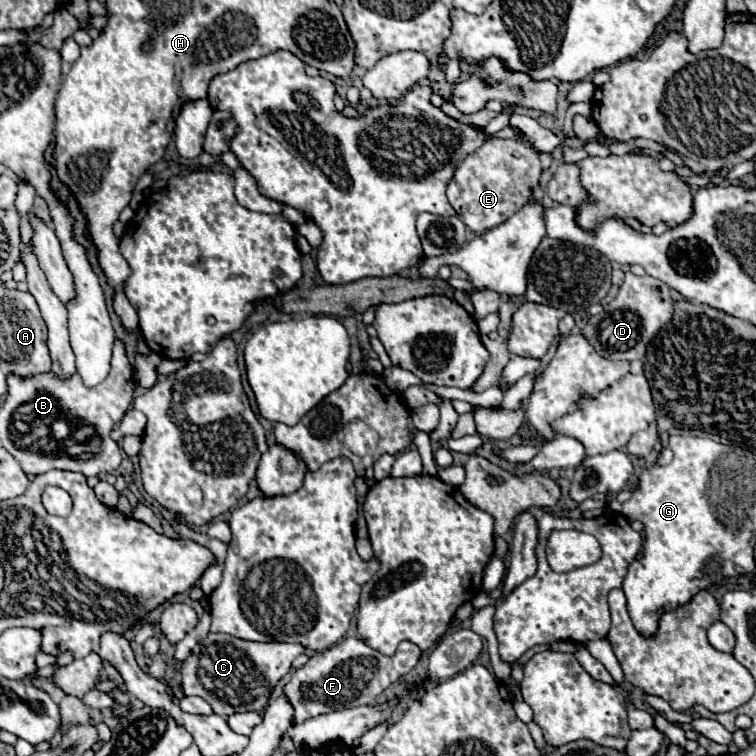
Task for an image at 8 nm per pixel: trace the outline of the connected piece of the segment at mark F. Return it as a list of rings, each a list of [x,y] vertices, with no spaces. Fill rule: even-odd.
[[[358,637],[342,639],[334,647],[310,657],[308,663],[296,669],[290,681],[284,685],[284,695],[294,709],[294,721],[302,723],[322,713],[372,703],[402,675],[410,673],[420,661],[420,657],[422,651],[412,641],[402,641],[394,657],[384,657],[372,647],[368,647],[366,643],[362,643],[362,639]]]

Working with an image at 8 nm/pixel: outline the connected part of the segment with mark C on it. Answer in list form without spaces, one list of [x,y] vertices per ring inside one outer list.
[[[208,633],[182,663],[182,691],[184,695],[202,697],[220,717],[262,711],[268,703],[270,691],[290,671],[292,661],[300,653],[304,653],[304,647],[298,643],[254,643],[226,633]]]

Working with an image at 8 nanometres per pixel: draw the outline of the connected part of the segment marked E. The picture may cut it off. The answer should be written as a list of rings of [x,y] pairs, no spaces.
[[[492,139],[458,165],[448,185],[448,201],[466,227],[474,233],[484,233],[486,229],[502,225],[526,205],[526,199],[538,189],[540,175],[540,159],[530,147],[512,139]]]

